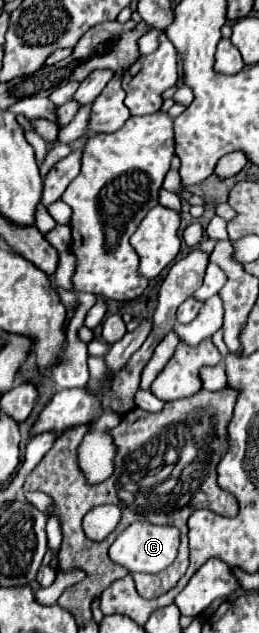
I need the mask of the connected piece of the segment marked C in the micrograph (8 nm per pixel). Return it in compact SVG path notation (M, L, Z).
M135 522L129 528L125 528L121 532L121 536L111 544L109 548L109 556L113 562L121 564L123 568L129 570L129 574L133 576L135 572L161 572L163 568L167 568L175 556L177 556L177 548L179 548L179 532L173 526L157 526L151 522Z

